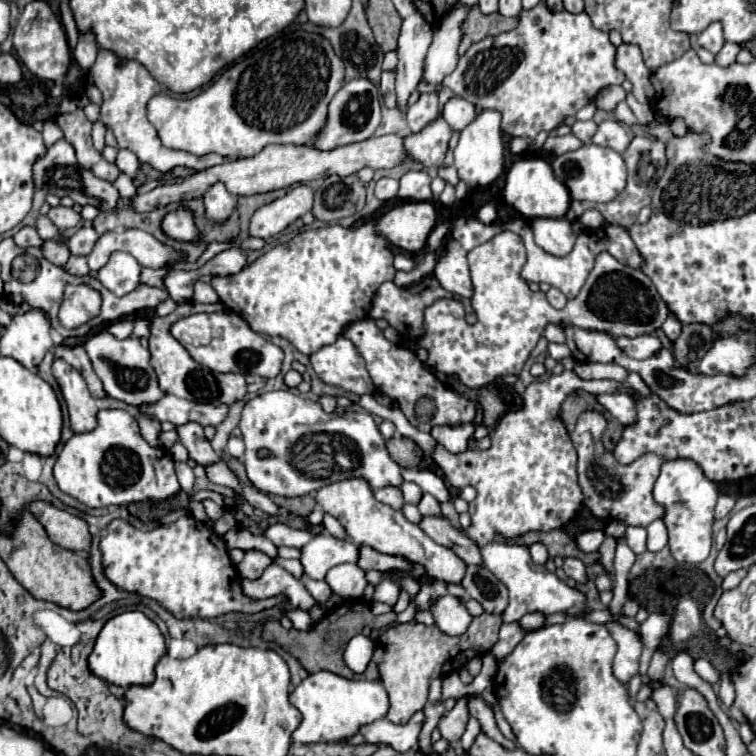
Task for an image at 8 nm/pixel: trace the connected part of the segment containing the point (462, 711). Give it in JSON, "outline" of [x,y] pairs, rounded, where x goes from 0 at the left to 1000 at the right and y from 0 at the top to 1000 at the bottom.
{"outline":[[[630,918],[611,921],[611,923],[603,929],[603,934],[582,950],[579,966],[582,966],[585,976],[593,979],[595,984],[603,981],[603,979],[608,979],[608,974],[611,974],[614,966],[616,966],[616,955],[619,955],[619,950],[622,950],[622,944],[619,944],[619,929],[622,929],[624,923],[632,923],[632,921],[630,921]]]}

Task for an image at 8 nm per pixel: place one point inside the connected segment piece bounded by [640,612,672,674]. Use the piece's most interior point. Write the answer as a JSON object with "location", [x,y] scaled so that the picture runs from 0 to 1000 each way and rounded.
{"location":[869,828]}

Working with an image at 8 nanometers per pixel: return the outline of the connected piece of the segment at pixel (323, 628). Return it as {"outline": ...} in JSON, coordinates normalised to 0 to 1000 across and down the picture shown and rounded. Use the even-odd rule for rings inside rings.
{"outline":[[[487,804],[481,807],[481,810],[460,810],[460,812],[455,812],[455,815],[450,815],[447,820],[442,820],[442,823],[437,823],[437,820],[426,820],[423,825],[418,825],[413,833],[407,833],[407,836],[397,836],[397,833],[378,833],[378,831],[373,831],[373,841],[370,841],[370,854],[378,860],[378,862],[384,862],[389,870],[394,870],[397,873],[397,878],[407,886],[407,889],[423,889],[423,886],[434,886],[434,889],[447,889],[450,894],[455,894],[455,897],[471,897],[471,892],[466,892],[460,884],[458,884],[458,878],[452,876],[452,860],[458,857],[458,849],[466,844],[466,841],[471,841],[471,839],[476,839],[479,833],[476,833],[476,828],[492,828],[492,831],[505,831],[505,828],[513,828],[513,825],[521,825],[521,820],[524,820],[524,810],[516,810],[516,812],[505,812],[505,815],[495,815]]]}

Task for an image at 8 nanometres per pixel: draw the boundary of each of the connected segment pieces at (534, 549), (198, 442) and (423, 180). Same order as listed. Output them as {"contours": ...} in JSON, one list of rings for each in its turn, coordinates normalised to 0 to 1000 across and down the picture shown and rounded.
{"contours":[[[[704,720],[701,722],[701,735],[704,735],[704,741],[709,743],[709,746],[722,746],[722,741],[725,741],[725,728],[722,728],[722,722],[720,720]]],[[[249,558],[249,561],[241,561],[241,563],[233,563],[233,571],[235,571],[238,585],[251,598],[251,606],[257,606],[262,614],[272,616],[272,614],[280,614],[280,611],[288,611],[291,608],[286,603],[286,598],[280,595],[278,585],[272,582],[270,569],[267,569],[265,561]]],[[[542,225],[529,235],[526,259],[534,265],[571,265],[571,235],[563,225]]]]}

